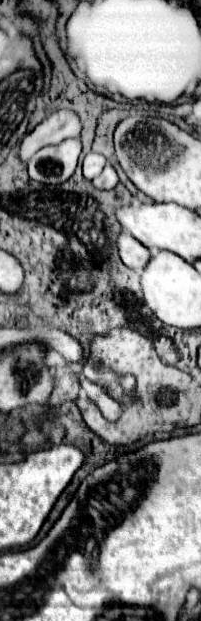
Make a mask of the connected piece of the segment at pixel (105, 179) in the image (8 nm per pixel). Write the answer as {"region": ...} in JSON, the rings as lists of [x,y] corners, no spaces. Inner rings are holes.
{"region":[[[107,165],[107,167],[103,169],[103,173],[93,179],[93,185],[99,187],[99,189],[113,189],[117,183],[119,183],[117,171],[115,171],[111,165]]]}

